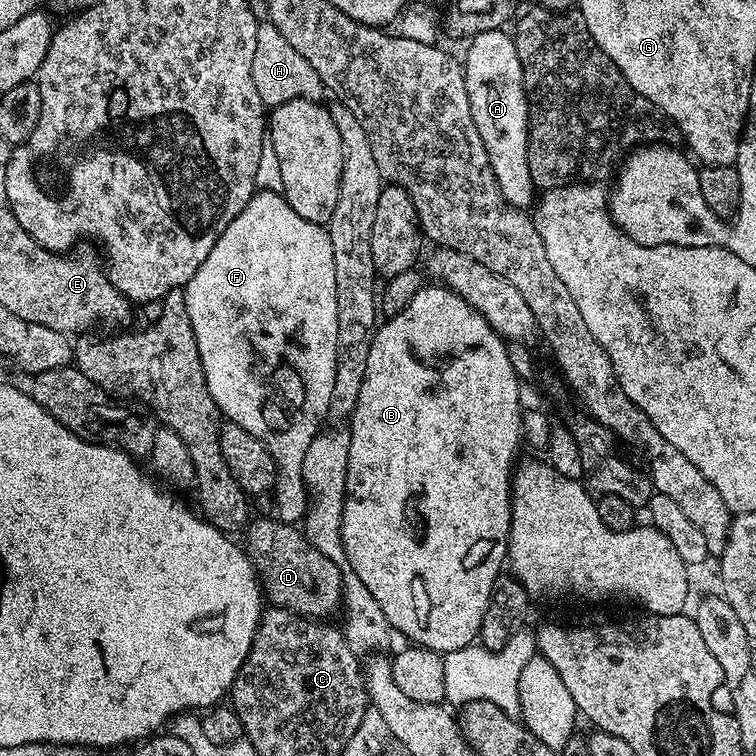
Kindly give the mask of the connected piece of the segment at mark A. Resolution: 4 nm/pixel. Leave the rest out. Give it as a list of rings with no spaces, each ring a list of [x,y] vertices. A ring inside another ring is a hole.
[[[495,28],[471,37],[467,41],[468,53],[462,56],[462,63],[466,78],[466,94],[470,98],[470,114],[486,146],[486,154],[494,170],[498,190],[502,190],[502,198],[506,198],[506,202],[510,202],[515,208],[528,210],[533,207],[538,196],[536,183],[530,176],[530,158],[528,157],[528,95],[524,89],[522,62],[518,62],[515,39],[509,33],[507,36],[506,33],[507,31]]]

